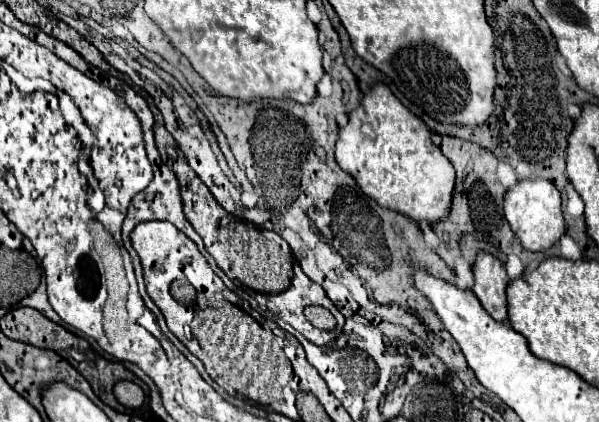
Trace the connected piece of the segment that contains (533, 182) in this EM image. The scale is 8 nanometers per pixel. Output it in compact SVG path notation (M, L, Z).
M532 177L518 181L504 195L504 217L510 223L516 237L522 241L522 247L528 251L544 251L552 247L566 231L562 217L562 203L558 189L544 177Z

